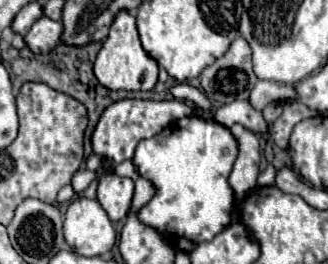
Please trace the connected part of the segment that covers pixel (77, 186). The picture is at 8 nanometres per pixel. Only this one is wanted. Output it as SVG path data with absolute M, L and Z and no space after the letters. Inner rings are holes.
M81 169L81 171L75 173L71 185L73 185L73 189L75 189L77 193L81 193L83 189L87 189L87 185L91 183L93 177L95 177L95 173L91 173L91 171L87 171L87 169Z

